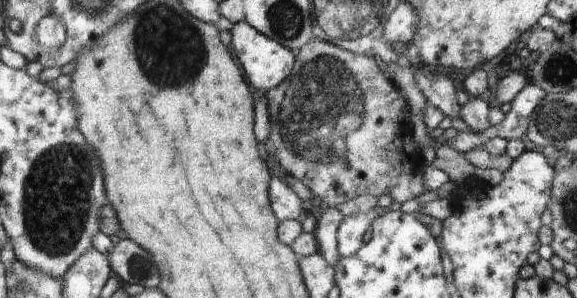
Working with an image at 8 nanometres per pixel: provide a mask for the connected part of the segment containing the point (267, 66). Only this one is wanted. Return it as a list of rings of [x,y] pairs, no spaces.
[[[244,19],[233,24],[231,36],[231,48],[238,55],[238,62],[241,62],[249,76],[250,84],[254,86],[256,92],[263,93],[276,89],[281,82],[288,80],[293,69],[296,68],[297,57],[289,47],[282,46],[268,35],[262,34]]]

